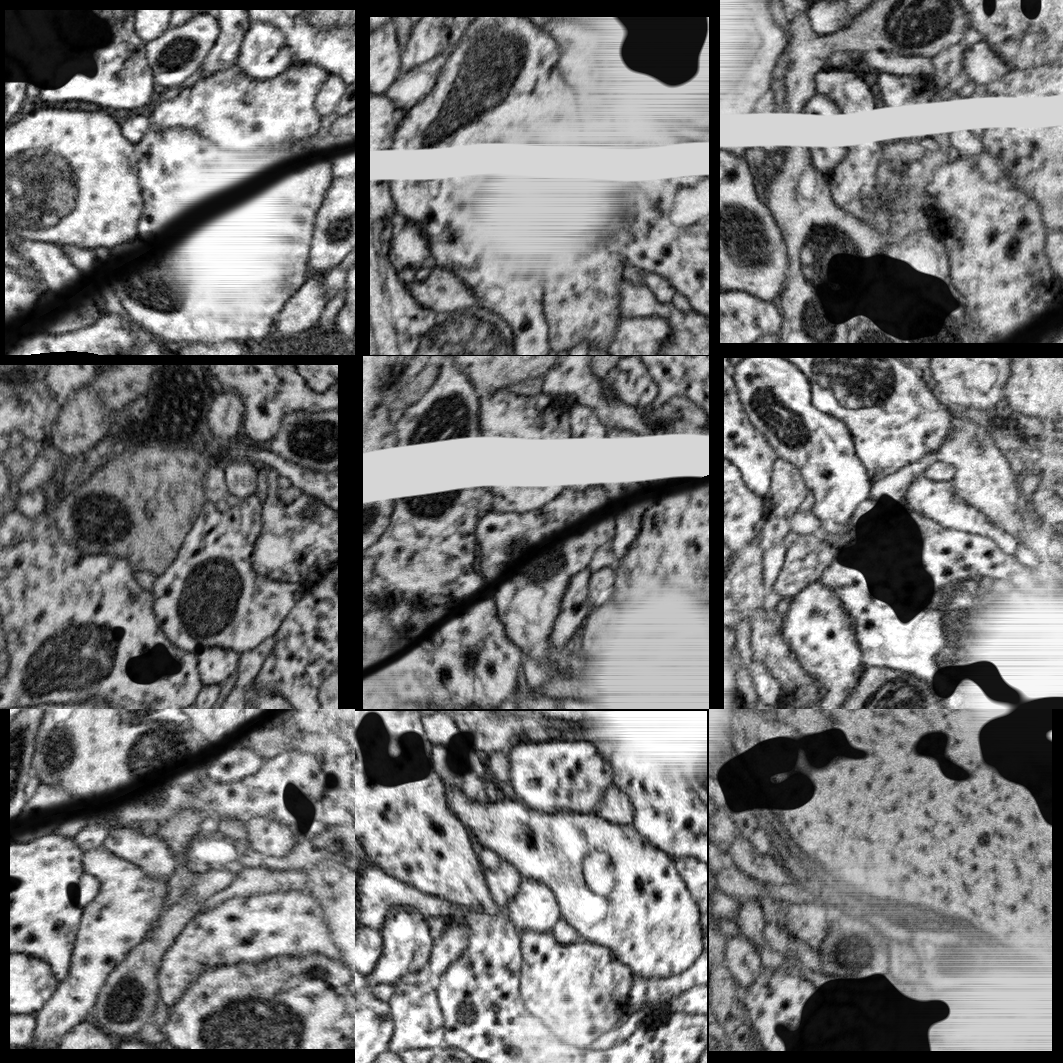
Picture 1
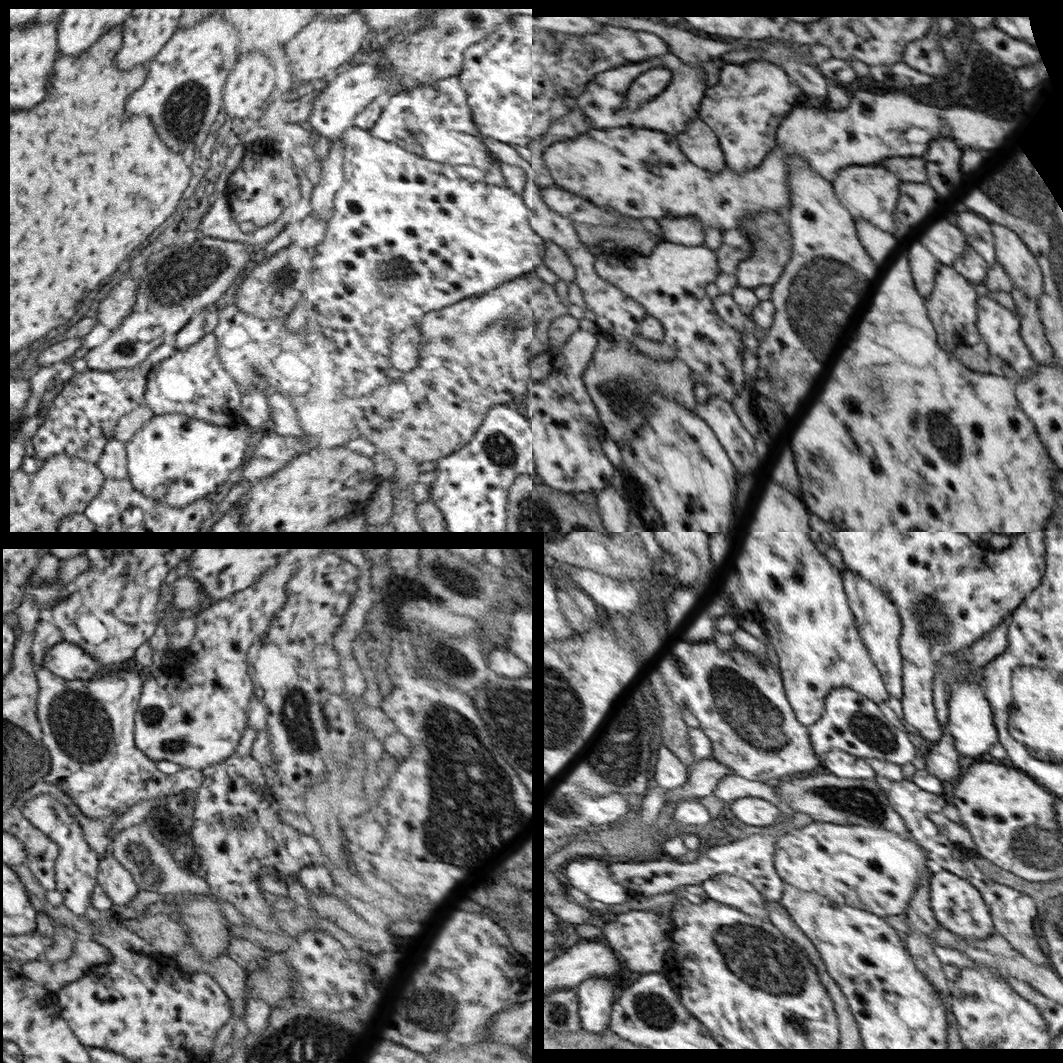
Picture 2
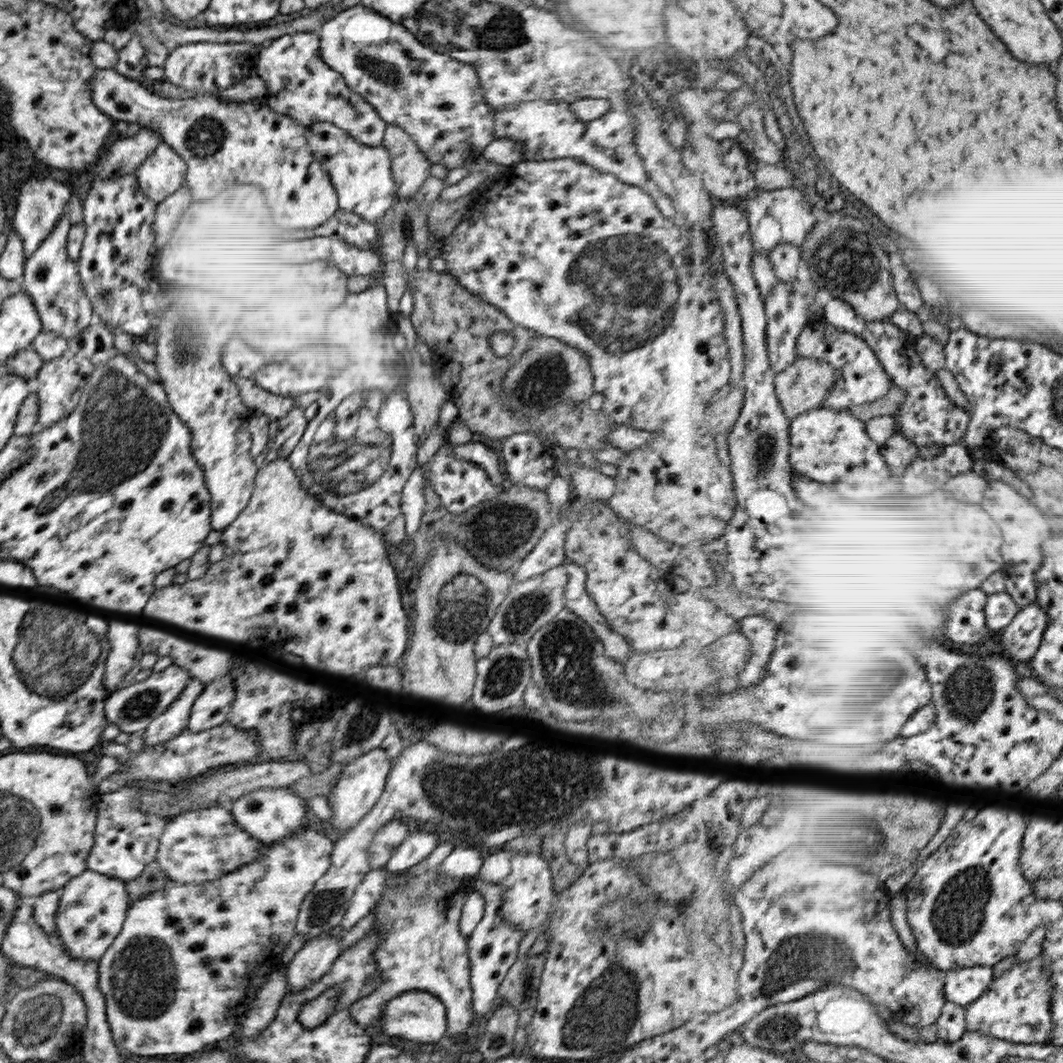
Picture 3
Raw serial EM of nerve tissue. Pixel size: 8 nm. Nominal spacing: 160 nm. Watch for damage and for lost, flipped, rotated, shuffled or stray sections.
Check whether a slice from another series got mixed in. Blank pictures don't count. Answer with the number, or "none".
none

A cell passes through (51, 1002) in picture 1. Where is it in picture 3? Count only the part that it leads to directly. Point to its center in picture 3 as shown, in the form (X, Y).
(492, 949)

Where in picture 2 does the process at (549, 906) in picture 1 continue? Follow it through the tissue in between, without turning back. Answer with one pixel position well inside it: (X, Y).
(868, 193)

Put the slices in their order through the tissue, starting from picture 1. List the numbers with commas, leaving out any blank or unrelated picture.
1, 3, 2

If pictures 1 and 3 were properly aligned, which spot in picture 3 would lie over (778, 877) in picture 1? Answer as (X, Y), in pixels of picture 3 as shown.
(799, 169)

